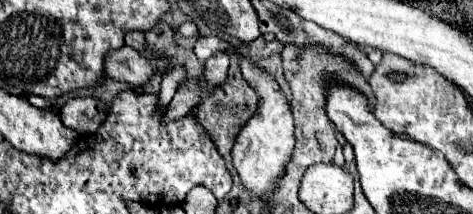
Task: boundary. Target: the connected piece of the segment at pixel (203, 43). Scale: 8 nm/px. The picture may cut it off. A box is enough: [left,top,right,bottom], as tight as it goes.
[194,36,238,60]

